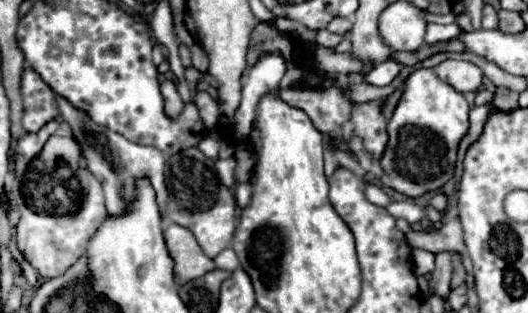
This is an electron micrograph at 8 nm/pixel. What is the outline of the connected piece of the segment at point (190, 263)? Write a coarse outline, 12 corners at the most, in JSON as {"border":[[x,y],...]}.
{"border":[[168,224],[164,240],[178,286],[216,268],[194,234]]}

